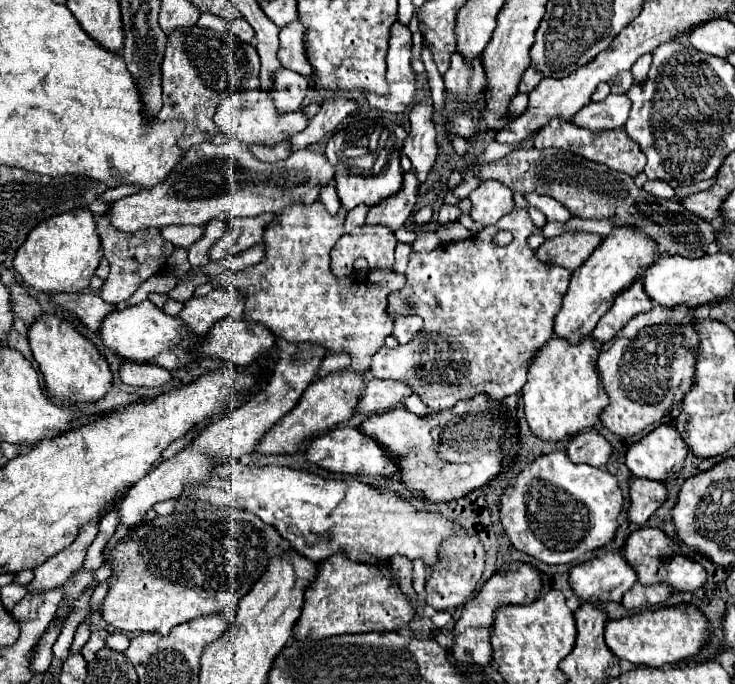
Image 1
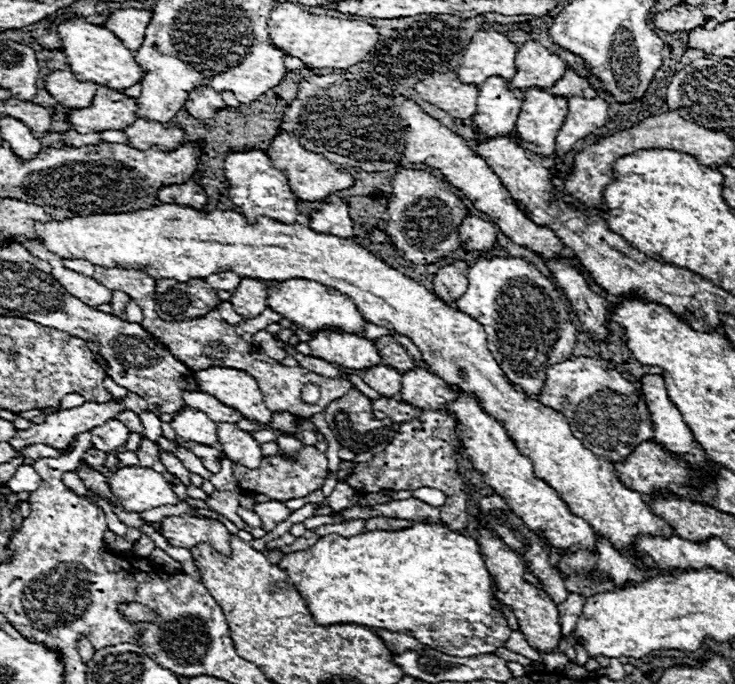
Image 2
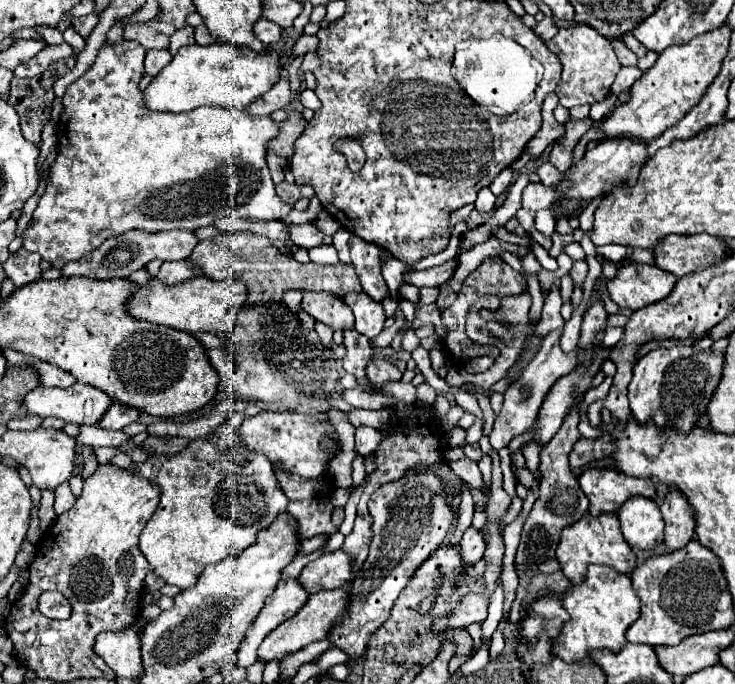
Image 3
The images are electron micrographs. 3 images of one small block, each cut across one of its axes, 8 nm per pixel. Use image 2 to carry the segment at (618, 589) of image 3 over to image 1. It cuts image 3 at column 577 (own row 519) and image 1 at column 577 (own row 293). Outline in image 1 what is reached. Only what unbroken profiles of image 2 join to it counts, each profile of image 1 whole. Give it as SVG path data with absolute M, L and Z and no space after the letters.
M592 334L572 344L560 336L552 336L528 366L528 382L522 388L524 412L530 430L542 440L564 440L578 434L582 428L590 428L598 422L600 412L608 406L604 384L598 374L598 348Z

